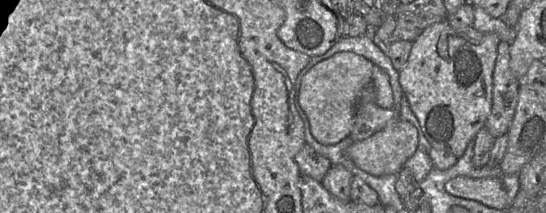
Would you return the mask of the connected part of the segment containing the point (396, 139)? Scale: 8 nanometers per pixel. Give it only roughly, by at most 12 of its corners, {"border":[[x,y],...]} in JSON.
{"border":[[398,117],[347,156],[373,176],[398,174],[417,151],[414,125]]}

